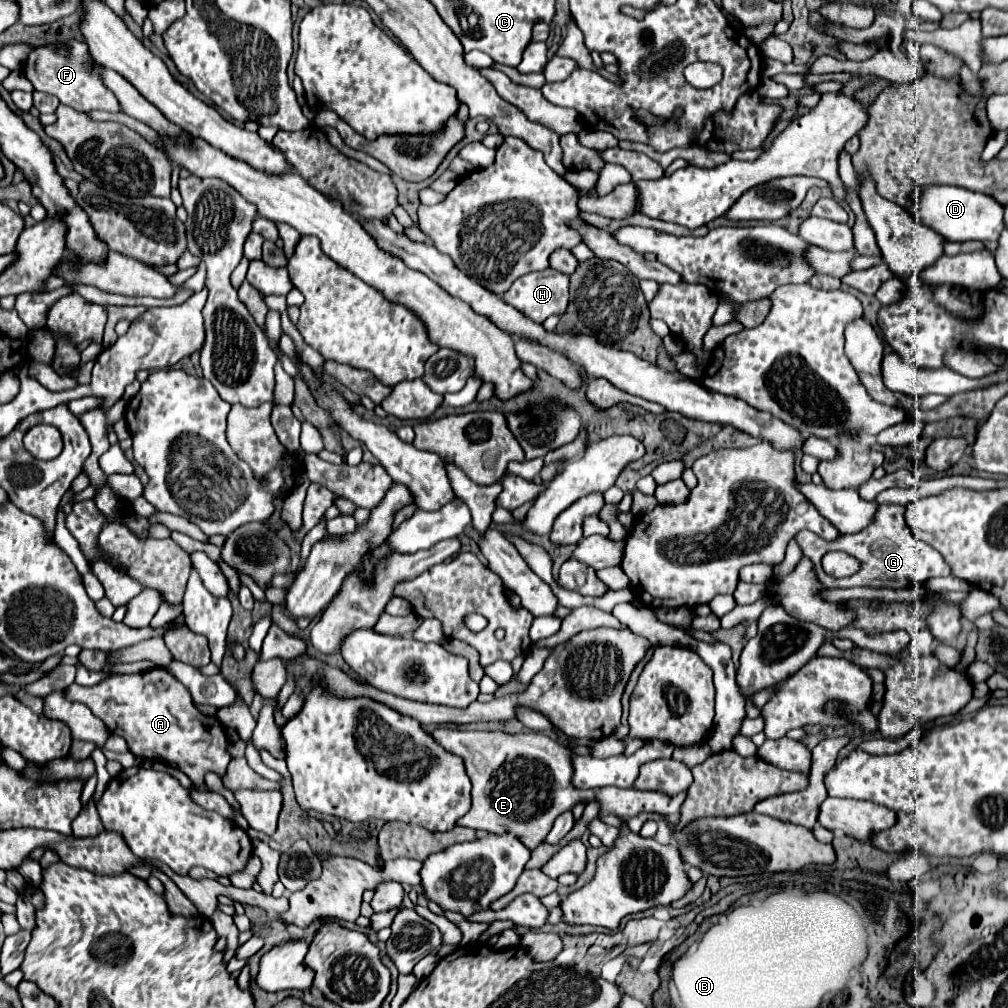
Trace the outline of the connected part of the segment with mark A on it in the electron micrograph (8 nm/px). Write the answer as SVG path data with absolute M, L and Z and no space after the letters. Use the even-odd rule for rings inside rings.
M151 669L137 675L109 677L95 687L81 687L73 683L67 689L67 697L85 703L95 717L99 717L107 729L123 737L133 755L157 761L175 761L183 773L191 777L201 791L207 791L203 781L207 771L223 775L231 755L227 753L227 737L217 719L201 715L191 699L191 693L177 681L167 669ZM183 761L195 761L195 767L187 767Z

